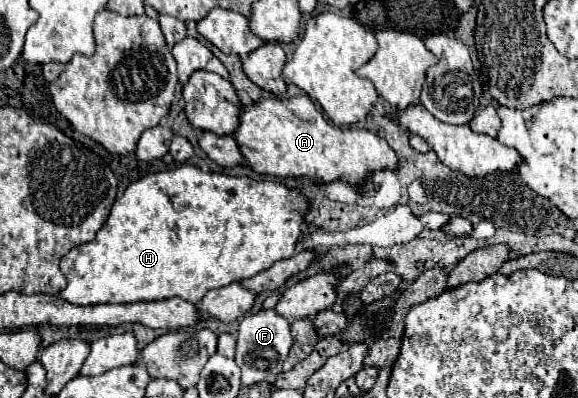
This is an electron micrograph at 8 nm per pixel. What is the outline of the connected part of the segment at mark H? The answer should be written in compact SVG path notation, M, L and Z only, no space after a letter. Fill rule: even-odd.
M179 164L179 166L171 168L171 170L147 174L145 178L139 178L139 180L131 182L127 186L127 190L123 192L123 196L115 200L107 222L97 232L97 238L93 242L79 244L79 246L71 248L59 260L59 270L67 278L67 286L59 292L59 296L63 300L67 300L71 304L79 304L79 306L93 306L93 304L133 304L133 302L165 300L165 298L173 298L173 296L181 296L185 300L197 304L213 288L223 288L223 286L227 286L231 282L239 282L239 280L251 278L257 272L263 272L263 270L271 268L277 260L291 258L295 254L295 244L297 244L297 240L303 234L301 224L305 222L303 220L303 212L305 210L307 210L307 202L299 194L299 190L291 190L291 188L287 188L283 184L277 184L277 182L271 182L271 180L253 180L253 178L247 178L247 176L227 176L227 174L219 174L219 172L201 172L193 164Z

